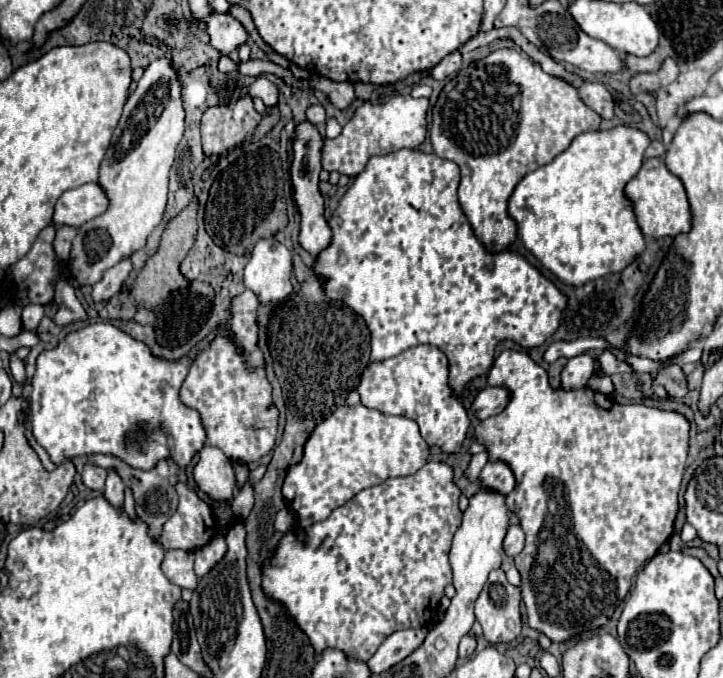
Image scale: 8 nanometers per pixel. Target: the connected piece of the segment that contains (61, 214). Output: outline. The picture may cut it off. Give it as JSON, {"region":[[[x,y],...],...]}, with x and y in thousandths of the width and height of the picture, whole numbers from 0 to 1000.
{"region":[[[118,270],[107,279],[90,282],[79,294],[79,302],[73,311],[73,329],[112,335],[118,326],[126,326],[129,320],[145,314],[148,305],[151,305],[151,296],[142,279],[134,270]]]}

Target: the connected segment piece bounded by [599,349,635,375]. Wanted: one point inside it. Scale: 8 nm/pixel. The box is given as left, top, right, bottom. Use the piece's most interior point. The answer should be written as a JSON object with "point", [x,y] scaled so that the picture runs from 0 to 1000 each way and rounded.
{"point":[844,537]}

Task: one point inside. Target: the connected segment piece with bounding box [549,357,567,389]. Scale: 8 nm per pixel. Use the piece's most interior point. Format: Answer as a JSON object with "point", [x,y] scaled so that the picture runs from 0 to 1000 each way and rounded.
{"point":[768,543]}

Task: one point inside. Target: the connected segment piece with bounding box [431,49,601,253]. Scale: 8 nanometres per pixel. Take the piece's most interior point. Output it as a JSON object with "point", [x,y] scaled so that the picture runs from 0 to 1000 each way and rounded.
{"point":[690,174]}

